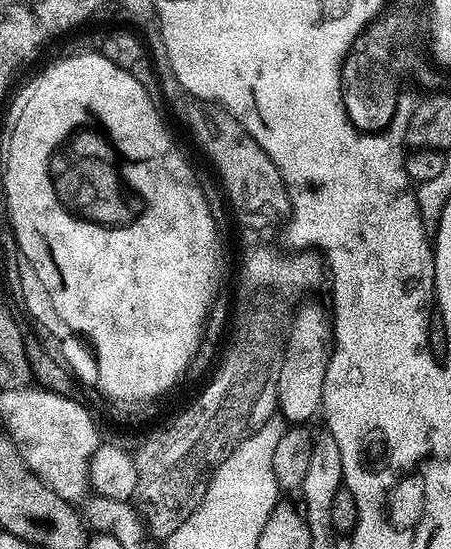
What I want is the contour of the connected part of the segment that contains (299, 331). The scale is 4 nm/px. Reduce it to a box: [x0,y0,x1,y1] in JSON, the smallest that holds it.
[277,306,333,424]

